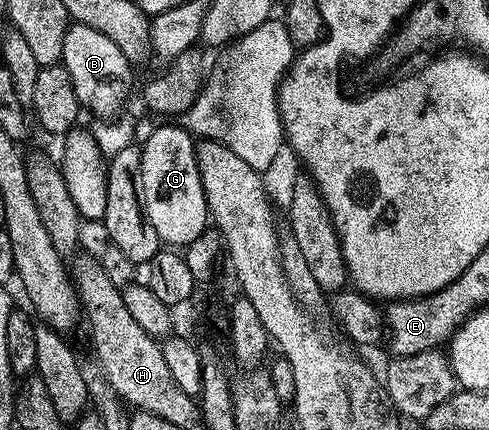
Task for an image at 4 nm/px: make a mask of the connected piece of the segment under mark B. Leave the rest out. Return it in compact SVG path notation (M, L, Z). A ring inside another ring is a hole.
M71 23L64 34L64 50L60 61L72 78L72 86L76 90L76 98L83 109L95 112L95 117L113 116L117 113L126 95L130 92L131 57L125 56L112 42L112 38L100 34L100 30L92 30L92 26Z

